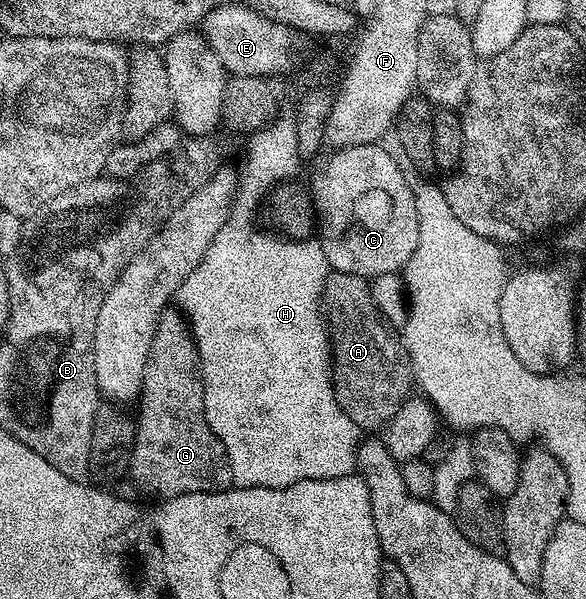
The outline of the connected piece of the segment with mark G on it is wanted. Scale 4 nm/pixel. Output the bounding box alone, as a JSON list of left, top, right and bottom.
[128,309,234,500]

